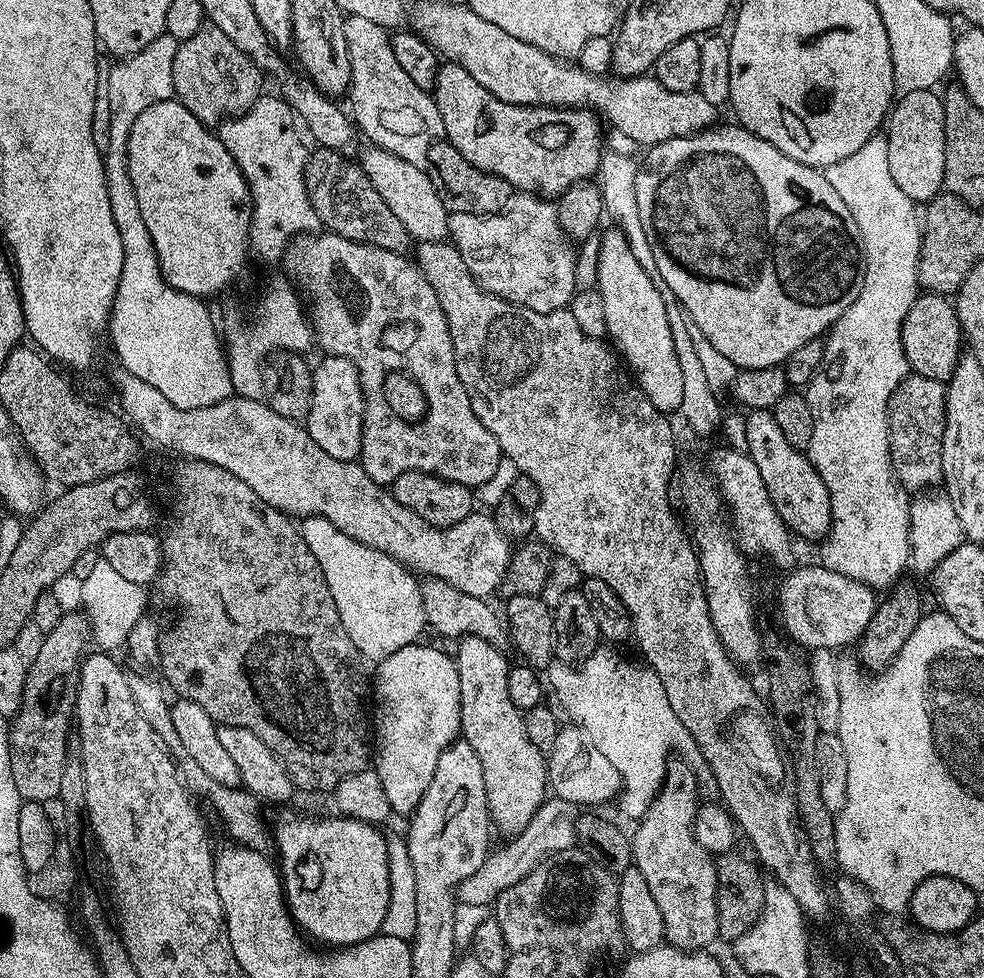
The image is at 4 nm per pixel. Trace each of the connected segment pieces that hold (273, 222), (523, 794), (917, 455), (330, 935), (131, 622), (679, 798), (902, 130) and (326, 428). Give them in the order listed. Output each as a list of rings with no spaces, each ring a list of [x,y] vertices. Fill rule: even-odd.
[[[261,95],[243,116],[231,117],[219,125],[218,135],[226,150],[240,167],[248,184],[248,199],[252,205],[252,221],[248,227],[250,244],[280,244],[280,212],[288,216],[288,232],[312,234],[321,227],[307,196],[304,170],[309,149],[292,129],[294,116],[275,95]],[[273,96],[273,97],[272,97]]]
[[[463,637],[456,645],[454,659],[458,670],[458,686],[460,687],[460,727],[462,739],[474,746],[474,754],[478,754],[478,762],[482,762],[482,782],[486,782],[486,802],[491,823],[496,824],[511,838],[519,834],[534,818],[541,808],[549,791],[548,765],[545,753],[540,752],[530,738],[526,738],[526,722],[524,713],[510,702],[506,678],[510,660],[499,652],[497,645],[480,637]]]
[[[909,374],[888,400],[888,453],[901,488],[916,494],[941,483],[945,385],[939,380]]]
[[[284,816],[276,824],[276,836],[274,832],[274,848],[276,844],[276,852],[280,855],[278,871],[292,921],[309,941],[332,950],[348,948],[371,936],[381,935],[392,901],[385,833],[377,825],[352,820],[349,816],[335,819],[311,820],[308,816]]]
[[[100,558],[88,577],[79,583],[78,588],[84,604],[83,611],[91,622],[93,643],[95,645],[97,643],[104,650],[123,647],[127,643],[130,631],[145,615],[147,609],[145,587],[119,576],[114,566]]]
[[[669,763],[668,772],[664,776],[664,784],[660,787],[659,794],[652,799],[652,805],[646,810],[646,814],[640,817],[635,825],[636,833],[632,832],[630,839],[632,844],[632,863],[642,874],[642,878],[646,878],[646,882],[650,886],[650,894],[654,894],[654,902],[658,905],[658,910],[662,914],[662,926],[664,927],[664,939],[671,944],[673,948],[681,948],[687,952],[699,952],[707,949],[708,944],[717,943],[718,937],[718,914],[716,913],[716,861],[713,853],[707,852],[702,846],[698,846],[698,838],[694,838],[692,833],[692,823],[696,817],[698,807],[698,799],[696,800],[696,776],[684,764]]]
[[[933,89],[903,93],[890,108],[886,118],[887,161],[890,176],[915,204],[926,204],[943,189],[945,168],[945,108],[943,97]]]
[[[325,355],[320,365],[312,368],[312,397],[306,417],[310,438],[330,458],[355,461],[364,437],[364,395],[360,389],[354,362],[341,356]]]

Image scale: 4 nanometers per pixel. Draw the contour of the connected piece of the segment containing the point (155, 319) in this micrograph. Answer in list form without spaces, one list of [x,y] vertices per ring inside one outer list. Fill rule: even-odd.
[[[167,34],[150,42],[145,49],[116,62],[108,72],[108,81],[103,81],[102,96],[108,99],[108,141],[103,141],[104,178],[106,180],[106,198],[110,200],[110,214],[117,234],[121,238],[121,272],[118,278],[112,315],[108,317],[107,335],[112,336],[112,344],[116,347],[116,356],[120,359],[119,367],[125,372],[134,374],[134,378],[142,378],[154,390],[158,390],[175,408],[194,410],[202,406],[214,406],[233,395],[228,361],[225,360],[225,349],[222,347],[218,328],[212,325],[212,316],[203,299],[169,288],[162,278],[156,251],[152,245],[150,234],[140,217],[138,202],[128,172],[128,138],[130,126],[146,110],[146,106],[154,106],[154,102],[173,99],[172,66],[178,41]]]

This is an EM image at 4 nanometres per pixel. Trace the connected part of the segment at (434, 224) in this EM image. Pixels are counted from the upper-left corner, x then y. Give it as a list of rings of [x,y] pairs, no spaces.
[[[368,146],[358,158],[358,165],[374,190],[389,204],[391,213],[405,227],[413,241],[421,244],[438,244],[448,236],[450,213],[442,206],[434,182],[425,174],[423,167],[394,157],[384,149]]]

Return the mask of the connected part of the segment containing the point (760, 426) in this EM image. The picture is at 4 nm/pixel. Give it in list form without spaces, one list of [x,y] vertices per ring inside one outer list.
[[[757,408],[744,416],[746,422],[746,453],[758,466],[758,471],[769,492],[774,510],[778,512],[789,531],[801,540],[816,540],[827,537],[830,527],[828,491],[816,475],[816,469],[801,449],[790,446],[778,422],[766,408]]]

